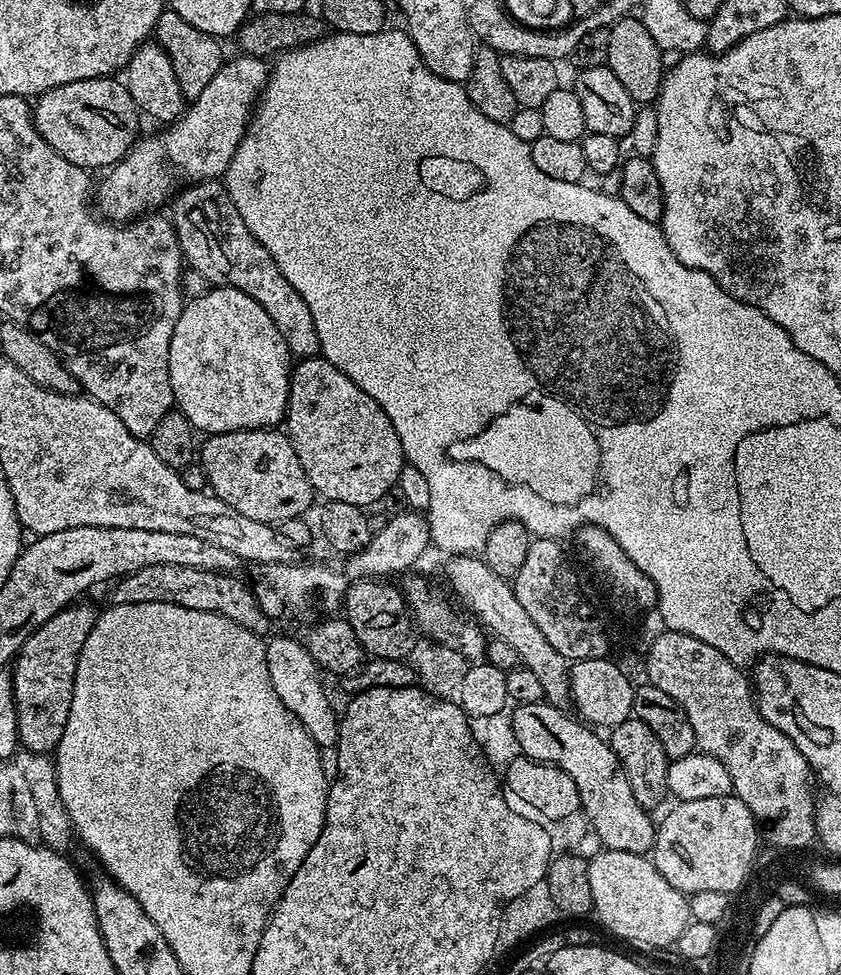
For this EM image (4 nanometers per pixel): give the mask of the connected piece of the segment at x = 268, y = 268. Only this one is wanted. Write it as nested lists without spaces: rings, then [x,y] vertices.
[[[219,179],[189,183],[175,197],[175,204],[176,213],[171,213],[170,219],[187,267],[204,275],[212,286],[237,288],[242,294],[250,294],[250,298],[270,314],[270,322],[278,326],[278,334],[282,334],[282,342],[286,342],[293,357],[321,355],[310,306],[306,306],[302,294],[286,282],[286,274],[278,270],[278,262],[270,258],[270,250],[250,234],[250,226],[242,222],[242,214],[238,214],[238,206],[234,206],[223,183]]]

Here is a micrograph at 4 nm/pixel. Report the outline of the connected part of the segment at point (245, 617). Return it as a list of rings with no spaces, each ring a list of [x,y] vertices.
[[[148,564],[142,570],[134,570],[128,576],[121,576],[111,585],[112,604],[137,604],[138,602],[166,602],[186,606],[186,610],[217,612],[220,616],[238,622],[246,630],[264,634],[270,624],[260,603],[252,593],[247,579],[239,580],[239,575],[231,572],[211,572],[194,570],[194,566],[166,566]]]

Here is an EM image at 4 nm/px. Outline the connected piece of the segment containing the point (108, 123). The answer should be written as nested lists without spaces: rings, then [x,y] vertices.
[[[112,76],[86,78],[78,82],[66,82],[62,86],[54,86],[35,97],[32,104],[32,120],[36,124],[38,134],[46,138],[48,145],[62,158],[66,158],[66,162],[89,170],[111,169],[112,165],[127,156],[128,151],[138,139],[136,131],[140,128],[139,119],[141,120],[141,117],[138,115],[134,98],[130,98],[130,94],[121,81],[119,84]]]

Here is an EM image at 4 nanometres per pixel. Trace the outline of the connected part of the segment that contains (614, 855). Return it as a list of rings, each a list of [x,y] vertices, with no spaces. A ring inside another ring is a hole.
[[[603,850],[588,860],[588,873],[594,916],[606,931],[636,948],[671,949],[692,920],[688,896],[670,886],[647,855]]]

